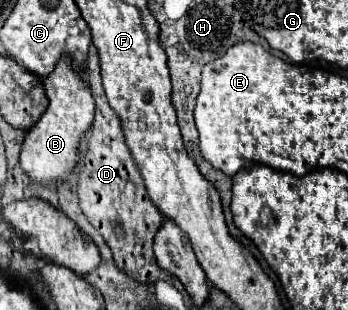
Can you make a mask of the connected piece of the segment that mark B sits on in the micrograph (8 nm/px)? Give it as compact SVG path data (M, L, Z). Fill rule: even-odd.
M63 55L55 65L55 69L47 77L43 77L43 85L45 85L45 95L49 99L49 107L39 117L37 125L27 131L21 149L21 165L25 173L31 175L31 179L35 179L37 183L57 185L65 181L71 175L73 167L77 165L79 159L77 145L83 133L93 123L95 101L91 97L87 79L75 71L73 59L69 55Z

